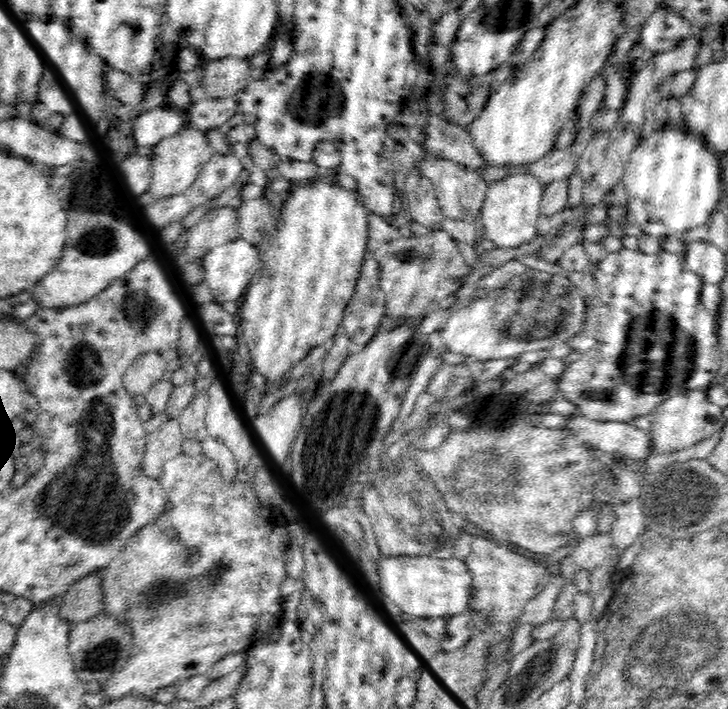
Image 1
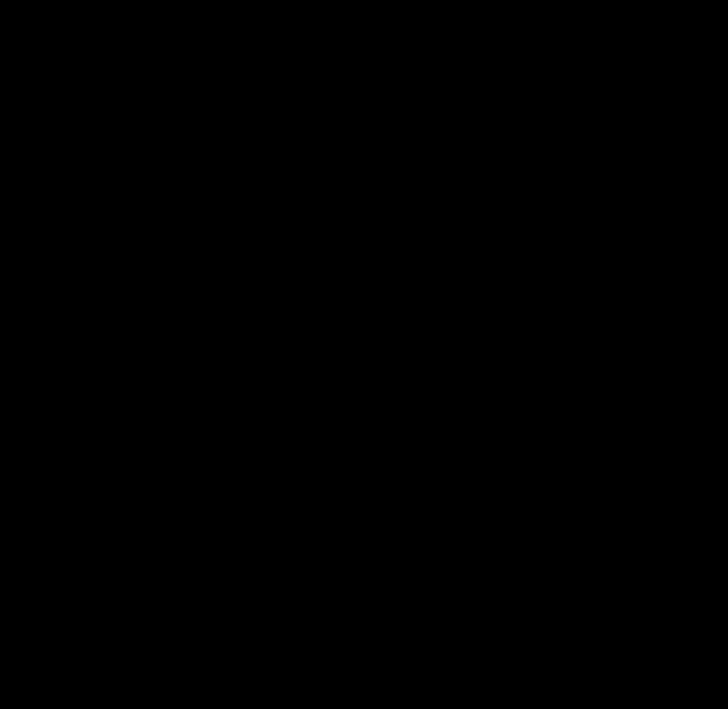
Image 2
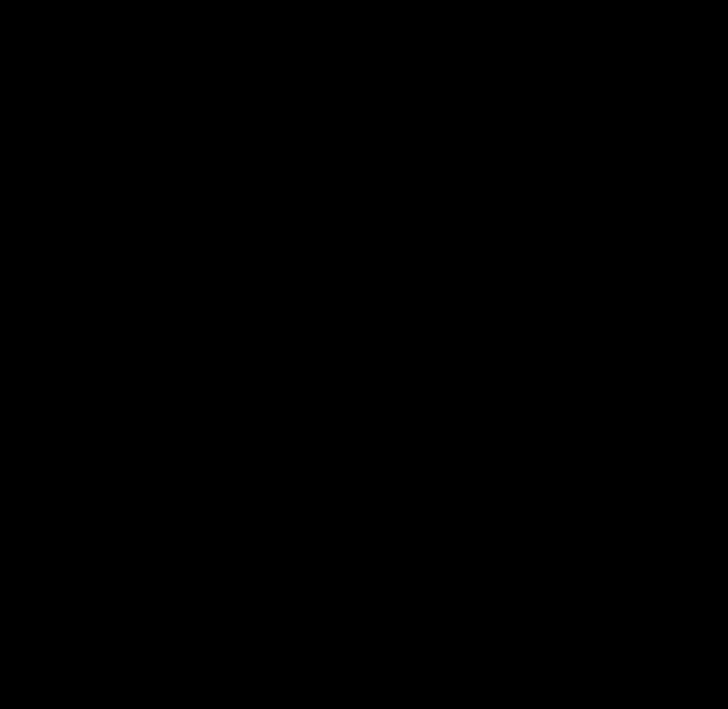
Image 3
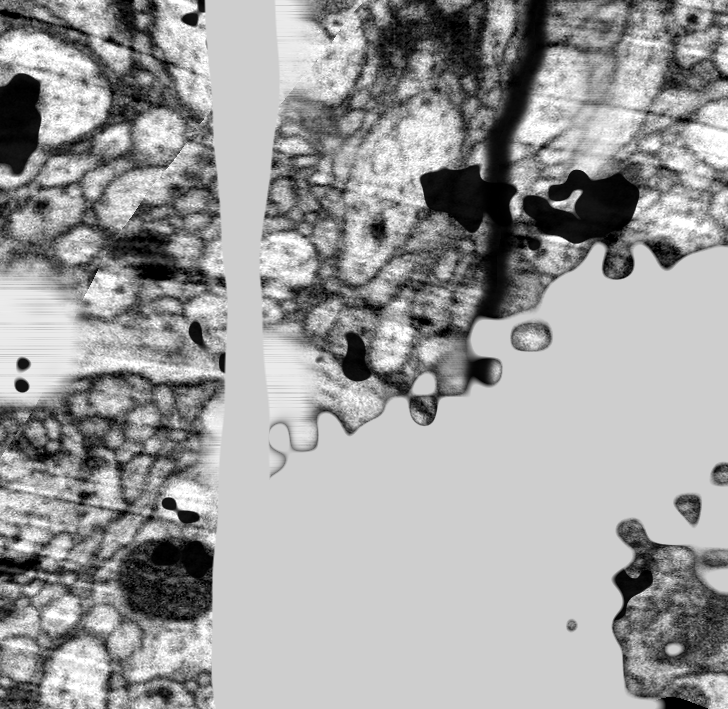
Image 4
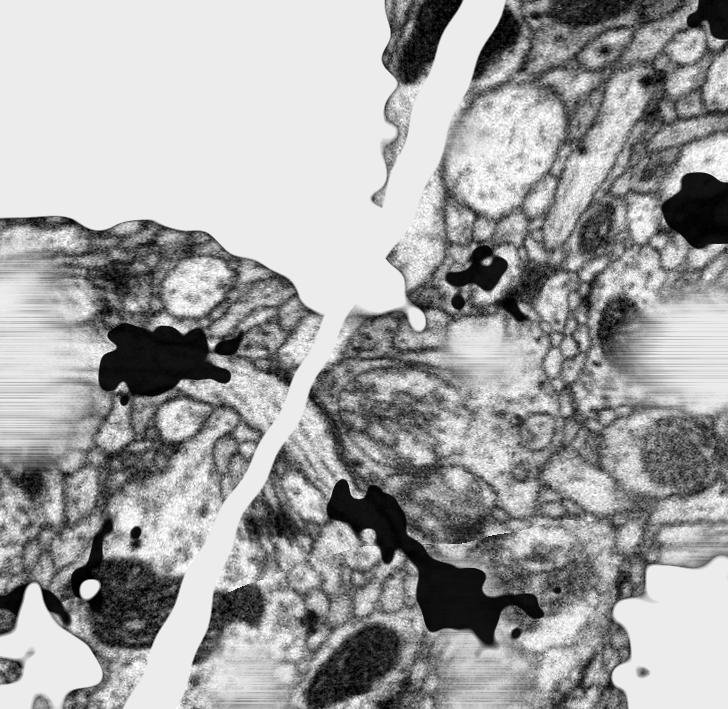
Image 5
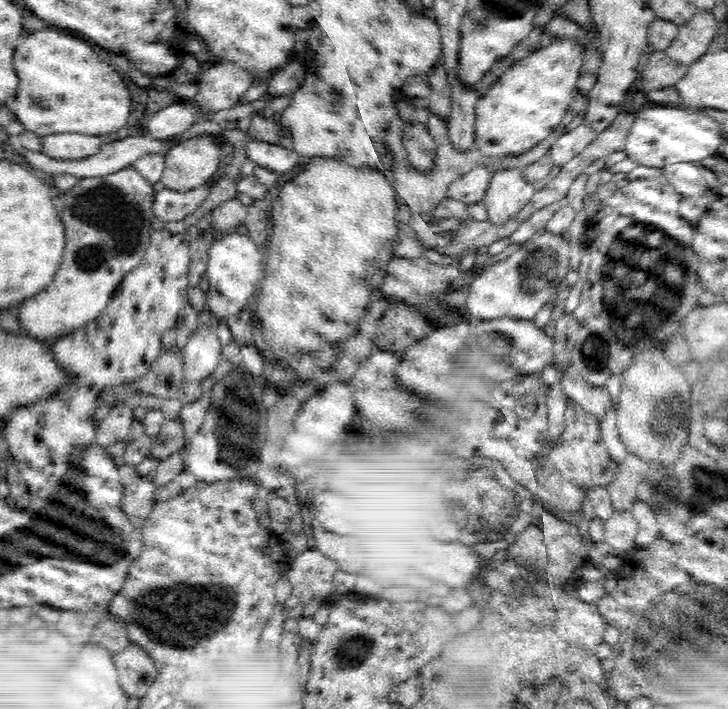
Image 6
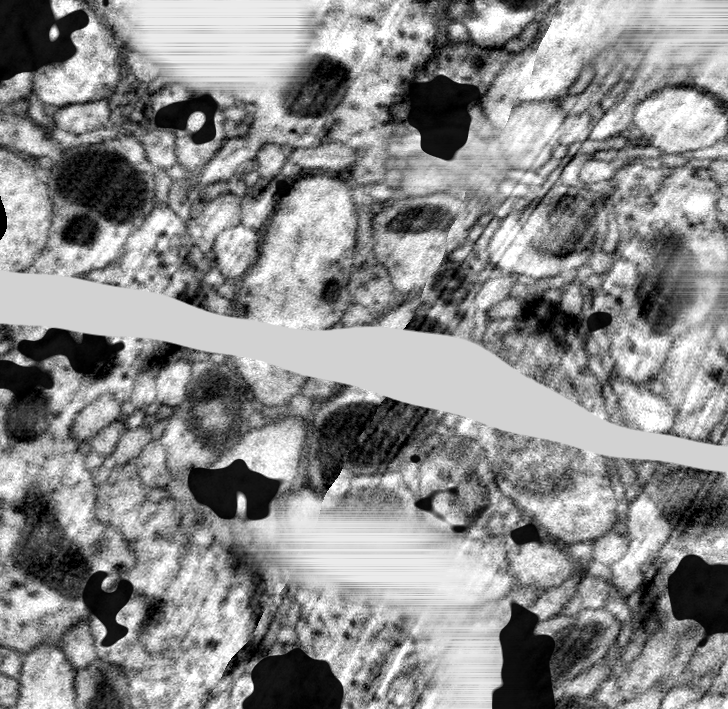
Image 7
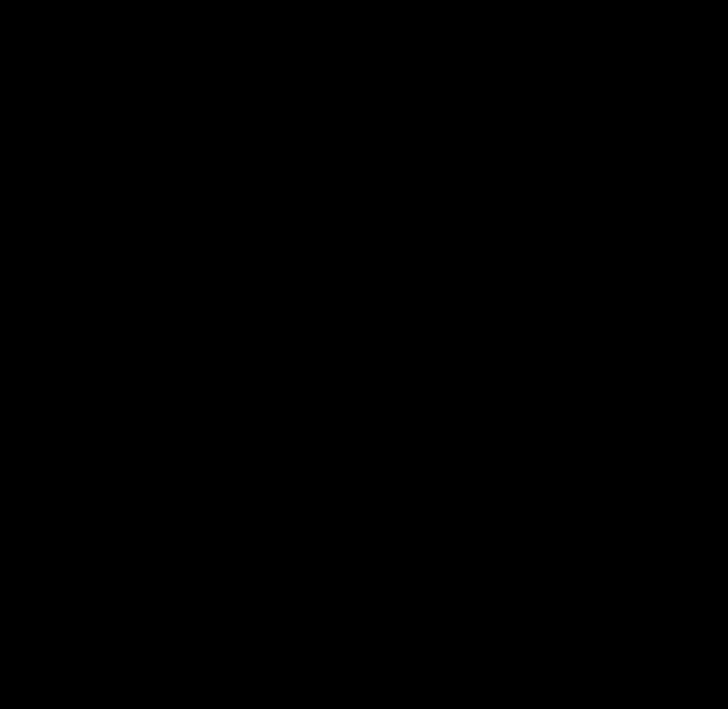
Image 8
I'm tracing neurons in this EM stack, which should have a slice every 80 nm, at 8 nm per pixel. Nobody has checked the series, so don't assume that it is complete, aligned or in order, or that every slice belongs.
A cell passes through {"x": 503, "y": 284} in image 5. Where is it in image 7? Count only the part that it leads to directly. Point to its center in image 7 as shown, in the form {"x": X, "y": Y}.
{"x": 533, "y": 126}

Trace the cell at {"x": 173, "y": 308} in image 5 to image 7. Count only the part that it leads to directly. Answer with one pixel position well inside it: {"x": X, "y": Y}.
{"x": 237, "y": 249}

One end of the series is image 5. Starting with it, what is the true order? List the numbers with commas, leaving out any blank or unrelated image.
5, 4, 6, 1, 7

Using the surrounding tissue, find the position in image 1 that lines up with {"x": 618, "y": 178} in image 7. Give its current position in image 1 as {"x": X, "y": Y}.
{"x": 602, "y": 264}

